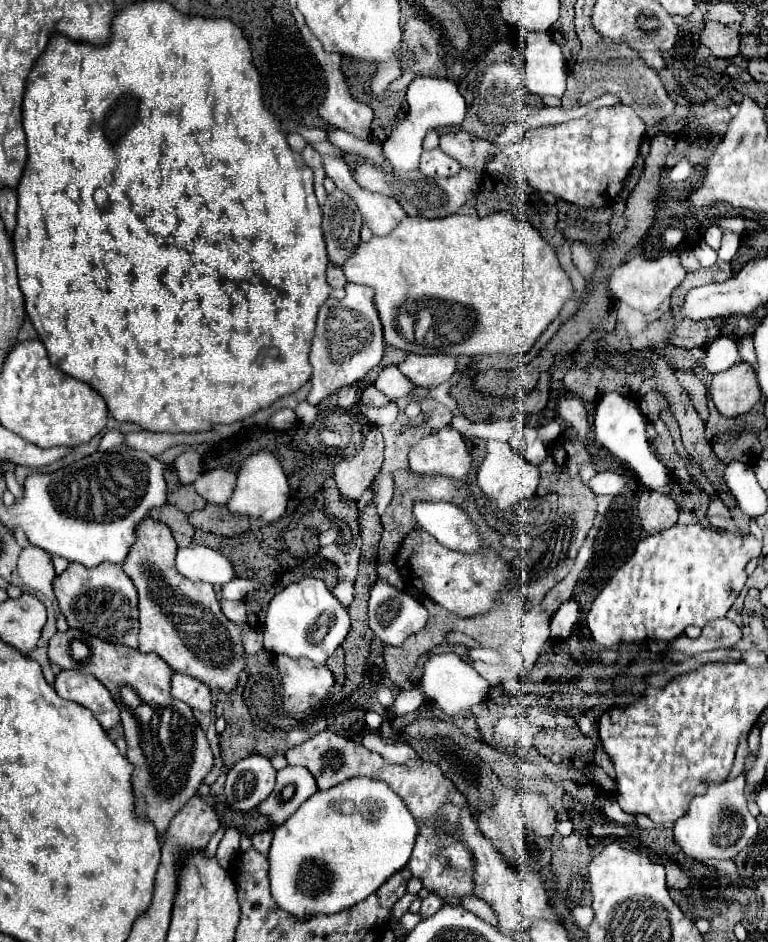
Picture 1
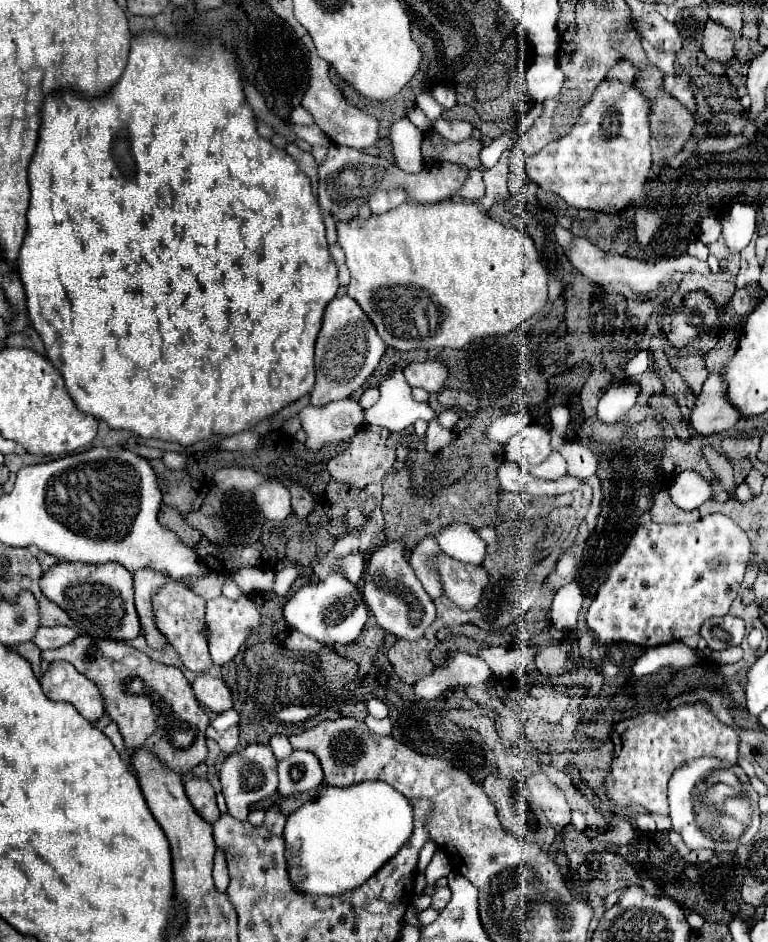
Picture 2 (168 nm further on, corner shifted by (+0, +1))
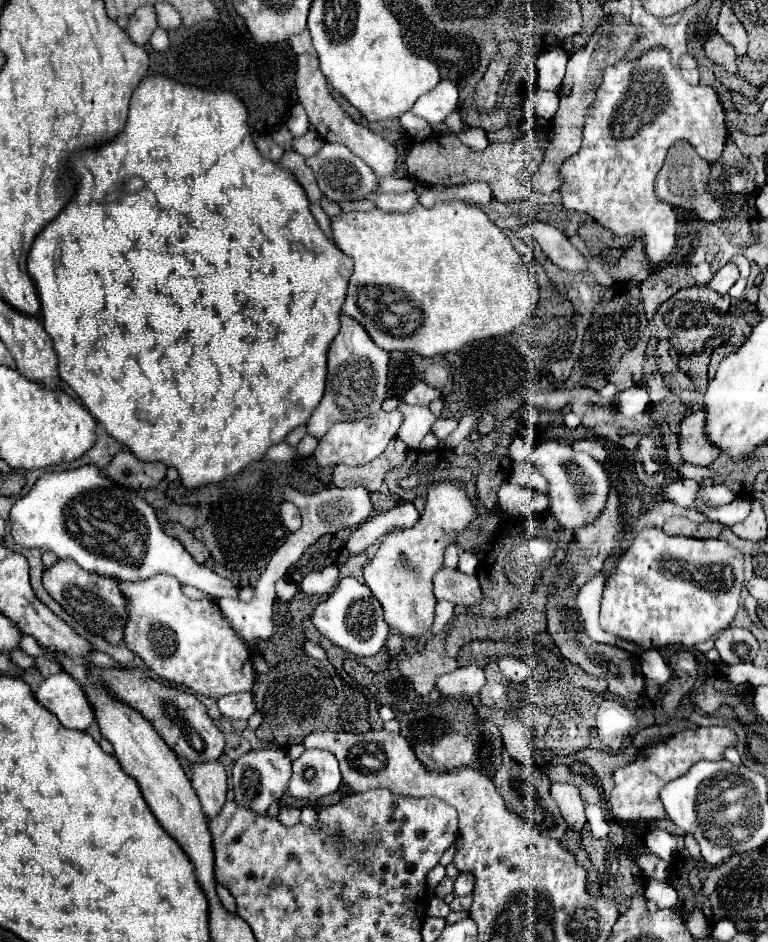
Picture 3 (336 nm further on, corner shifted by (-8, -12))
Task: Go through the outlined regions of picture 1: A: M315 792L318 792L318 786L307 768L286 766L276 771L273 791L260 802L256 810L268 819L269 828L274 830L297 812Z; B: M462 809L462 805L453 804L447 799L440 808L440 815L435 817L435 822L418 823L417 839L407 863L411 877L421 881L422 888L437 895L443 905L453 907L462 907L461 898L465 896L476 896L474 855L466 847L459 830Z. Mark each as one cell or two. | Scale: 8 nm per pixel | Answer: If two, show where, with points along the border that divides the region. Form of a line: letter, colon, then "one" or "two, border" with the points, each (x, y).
A: one
B: one

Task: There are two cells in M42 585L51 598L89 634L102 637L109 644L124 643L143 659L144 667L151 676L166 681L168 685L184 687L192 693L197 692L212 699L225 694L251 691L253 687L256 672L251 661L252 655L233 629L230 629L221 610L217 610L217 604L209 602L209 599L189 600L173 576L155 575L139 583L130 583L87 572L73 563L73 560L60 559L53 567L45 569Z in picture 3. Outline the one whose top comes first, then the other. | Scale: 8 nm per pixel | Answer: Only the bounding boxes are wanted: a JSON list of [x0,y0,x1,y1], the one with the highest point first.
[[42,559,130,644],[119,575,256,699]]

